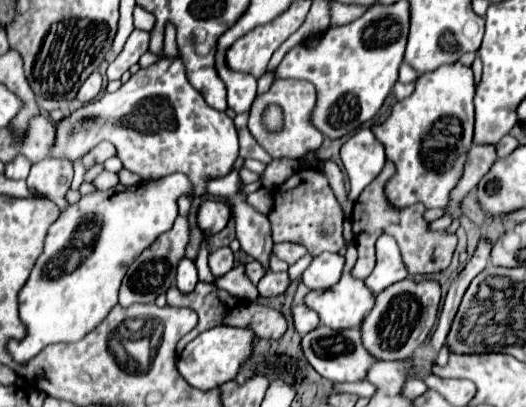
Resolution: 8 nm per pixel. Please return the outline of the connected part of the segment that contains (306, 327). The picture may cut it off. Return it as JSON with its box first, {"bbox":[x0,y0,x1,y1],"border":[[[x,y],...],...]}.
{"bbox":[292,304,318,336],"border":[[[304,304],[292,308],[292,318],[294,318],[294,328],[300,336],[318,326],[318,316],[314,316],[314,312],[310,312],[310,308],[306,308]]]}

